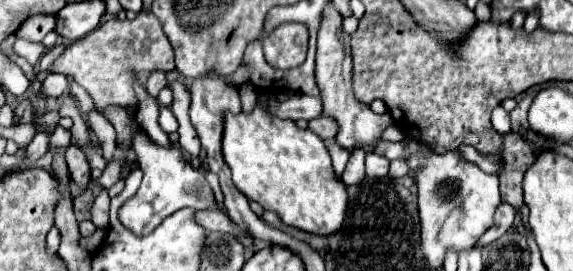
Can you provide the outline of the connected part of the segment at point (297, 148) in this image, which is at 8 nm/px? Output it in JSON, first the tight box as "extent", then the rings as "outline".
{"extent":[223,106,347,236],"outline":[[[255,106],[251,114],[225,114],[223,156],[233,172],[233,184],[249,200],[255,200],[265,210],[275,212],[283,224],[317,236],[329,236],[341,230],[347,208],[347,190],[333,172],[331,156],[325,148],[325,142],[321,142],[321,138],[311,130],[301,130],[291,120],[271,118],[263,106]]]}

